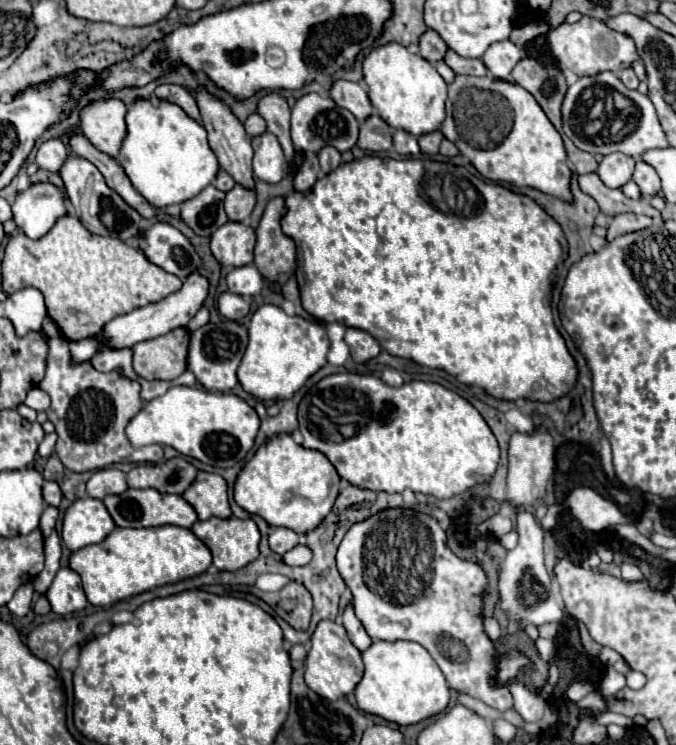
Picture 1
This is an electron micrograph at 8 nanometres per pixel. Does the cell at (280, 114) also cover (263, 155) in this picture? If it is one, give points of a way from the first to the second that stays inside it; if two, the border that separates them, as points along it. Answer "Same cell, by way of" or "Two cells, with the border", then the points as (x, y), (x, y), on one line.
Two cells, with the border (267, 130), (271, 131), (274, 135), (276, 135), (278, 141), (280, 141), (280, 145), (282, 146), (284, 155), (286, 156), (288, 163)

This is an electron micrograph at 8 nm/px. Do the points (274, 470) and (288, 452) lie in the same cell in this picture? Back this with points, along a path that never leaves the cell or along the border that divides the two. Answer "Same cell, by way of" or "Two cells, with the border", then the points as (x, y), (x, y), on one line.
Same cell, by way of (274, 461)

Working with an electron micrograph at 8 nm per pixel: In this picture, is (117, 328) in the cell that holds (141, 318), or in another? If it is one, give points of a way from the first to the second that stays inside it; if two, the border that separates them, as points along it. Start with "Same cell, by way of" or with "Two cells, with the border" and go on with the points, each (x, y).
Same cell, by way of (131, 326)

